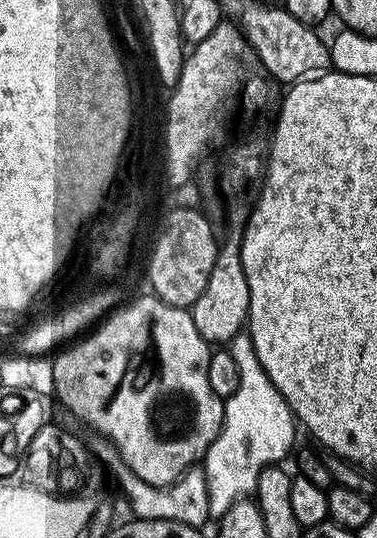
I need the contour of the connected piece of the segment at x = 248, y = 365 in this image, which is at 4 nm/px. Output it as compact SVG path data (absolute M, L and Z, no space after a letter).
M250 337L231 339L229 349L237 360L239 383L235 392L226 395L219 435L201 459L208 484L208 512L215 520L229 512L235 502L254 495L257 476L261 476L265 468L282 463L282 458L292 453L297 431L297 419L281 392L273 388L273 380L265 376L265 368L261 368L261 360L257 360L257 352L253 352Z

